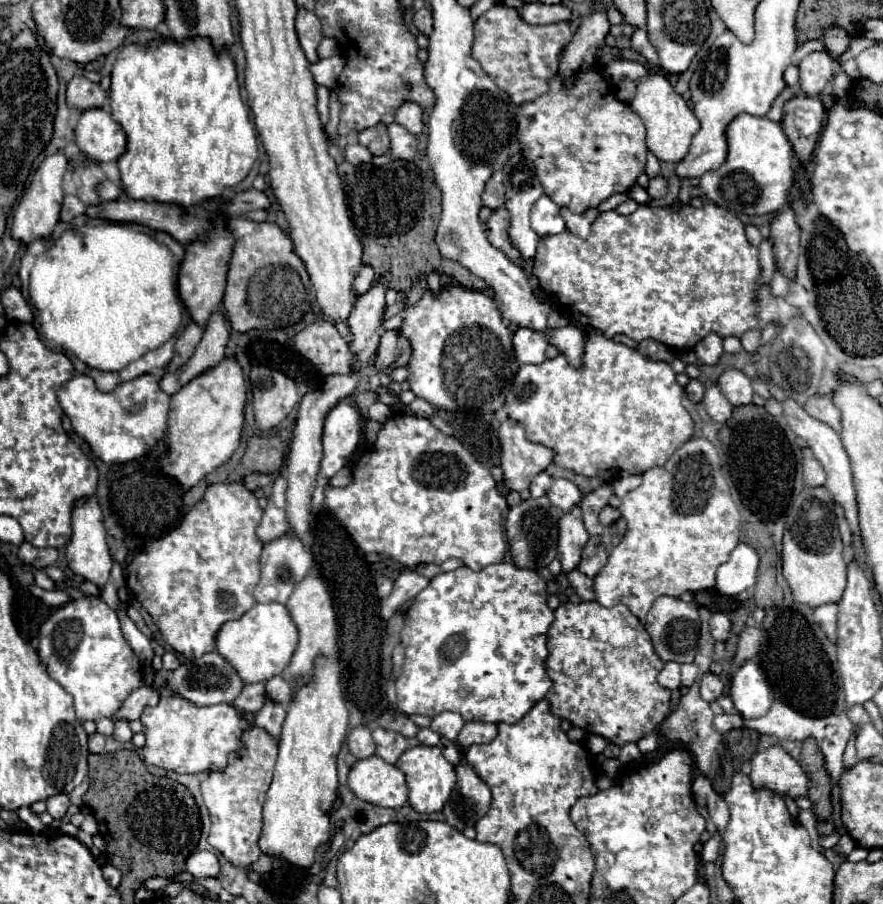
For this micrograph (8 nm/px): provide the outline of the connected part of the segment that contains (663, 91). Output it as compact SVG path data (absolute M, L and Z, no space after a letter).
M649 75L649 79L637 85L635 99L631 101L631 109L643 119L647 129L647 147L661 161L681 161L691 145L693 135L699 131L699 121L693 111L687 107L685 99L673 91L673 85L663 75Z

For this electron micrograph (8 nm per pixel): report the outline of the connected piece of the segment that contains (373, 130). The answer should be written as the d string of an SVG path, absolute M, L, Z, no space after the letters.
M379 123L375 127L369 127L359 133L359 143L365 145L371 155L385 155L389 151L389 135L387 135L387 125Z

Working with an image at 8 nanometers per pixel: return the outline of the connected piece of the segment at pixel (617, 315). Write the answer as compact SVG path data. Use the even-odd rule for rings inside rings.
M707 203L701 209L695 209L691 205L685 207L651 207L651 205L639 205L635 213L631 215L619 215L617 211L605 211L599 215L599 219L595 219L595 223L591 225L591 235L587 239L581 239L577 235L571 235L569 231L563 231L559 235L551 235L551 237L543 237L539 241L537 247L537 265L533 263L533 275L537 275L541 279L541 287L549 293L555 293L555 299L563 305L569 307L569 311L577 311L583 313L591 319L591 327L603 331L603 335L607 339L613 339L615 335L627 335L635 341L643 341L643 339L655 339L667 347L673 347L677 351L689 351L693 349L707 333L717 333L721 337L729 337L729 335L743 335L747 329L759 327L763 329L765 323L775 321L785 325L791 317L799 315L799 311L791 305L785 303L785 299L781 297L773 297L769 293L769 287L759 287L757 279L761 273L759 267L759 259L757 259L757 247L753 247L747 237L745 237L745 227L743 223L729 213L723 207L717 207L713 203Z

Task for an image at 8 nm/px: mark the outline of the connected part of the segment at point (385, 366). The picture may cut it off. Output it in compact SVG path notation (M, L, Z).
M383 331L381 333L381 341L379 341L379 347L377 347L377 361L375 361L375 365L379 369L383 369L385 373L391 373L389 365L395 361L397 339L399 339L397 331Z

